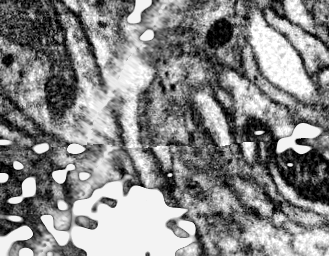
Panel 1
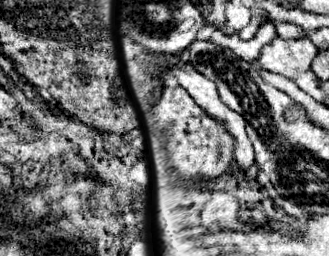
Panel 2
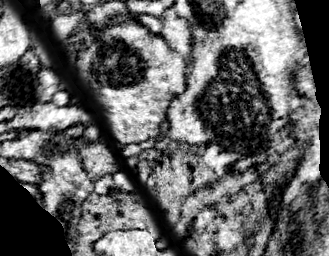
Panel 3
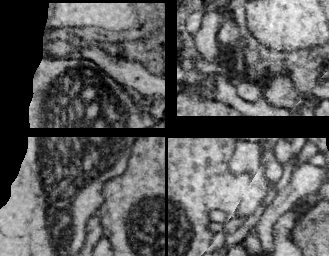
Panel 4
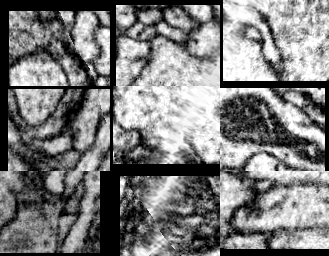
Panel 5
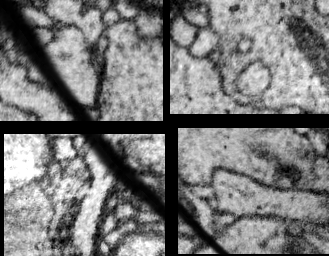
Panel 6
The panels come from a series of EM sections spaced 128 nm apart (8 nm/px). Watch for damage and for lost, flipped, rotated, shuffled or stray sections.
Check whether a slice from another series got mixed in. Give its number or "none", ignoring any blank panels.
none

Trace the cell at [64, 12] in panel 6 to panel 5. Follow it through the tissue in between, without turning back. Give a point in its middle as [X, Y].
[125, 14]

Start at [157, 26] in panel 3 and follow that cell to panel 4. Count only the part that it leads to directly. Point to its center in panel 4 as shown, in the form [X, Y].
[102, 255]

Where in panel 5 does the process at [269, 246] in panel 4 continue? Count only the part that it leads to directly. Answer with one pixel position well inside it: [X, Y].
[177, 17]

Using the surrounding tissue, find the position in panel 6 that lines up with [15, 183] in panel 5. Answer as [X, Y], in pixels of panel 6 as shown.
[24, 149]

